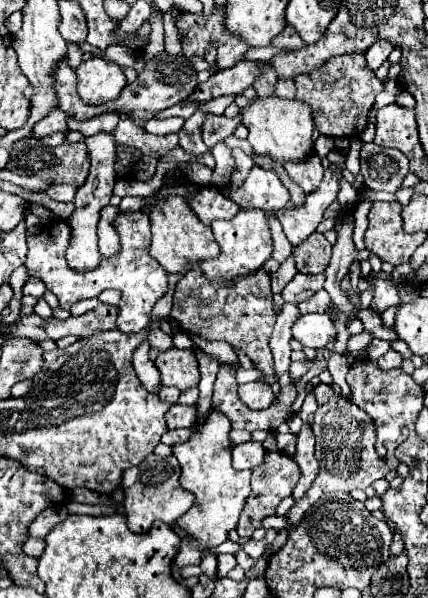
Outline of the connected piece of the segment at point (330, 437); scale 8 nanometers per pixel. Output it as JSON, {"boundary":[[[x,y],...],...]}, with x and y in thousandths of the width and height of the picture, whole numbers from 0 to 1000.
{"boundary":[[[745,642],[736,649],[736,666],[745,672],[745,682],[736,689],[731,722],[736,722],[736,766],[745,769],[745,793],[731,803],[727,816],[689,836],[689,843],[666,860],[671,866],[671,890],[680,890],[708,866],[708,860],[750,833],[783,823],[820,823],[820,819],[853,819],[876,803],[900,799],[914,786],[928,786],[932,769],[909,759],[904,769],[890,769],[876,756],[876,709],[867,706],[867,696],[848,689],[825,672],[806,669],[797,659],[783,659],[773,645]]]}

